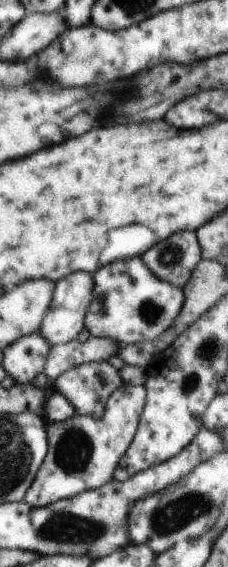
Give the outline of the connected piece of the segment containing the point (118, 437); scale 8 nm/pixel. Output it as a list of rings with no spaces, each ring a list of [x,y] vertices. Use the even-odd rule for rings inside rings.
[[[126,383],[112,395],[104,416],[77,414],[66,422],[49,423],[49,455],[26,497],[27,503],[34,508],[47,507],[114,482],[122,459],[133,447],[148,404],[146,386]]]

